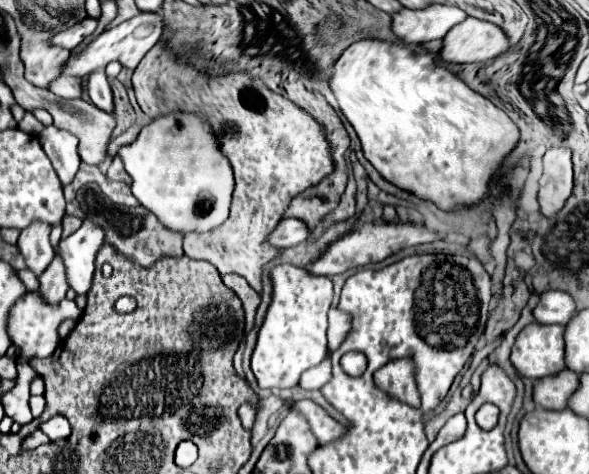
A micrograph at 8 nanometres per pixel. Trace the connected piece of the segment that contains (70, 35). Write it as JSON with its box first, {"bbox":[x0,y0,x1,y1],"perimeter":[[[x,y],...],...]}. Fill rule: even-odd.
{"bbox":[53,16,99,50],"perimeter":[[[87,16],[81,22],[77,22],[75,26],[71,26],[69,30],[63,30],[61,34],[57,34],[57,38],[53,38],[53,44],[73,50],[73,46],[81,44],[87,36],[91,36],[97,30],[97,26],[99,26],[99,18]]]}

